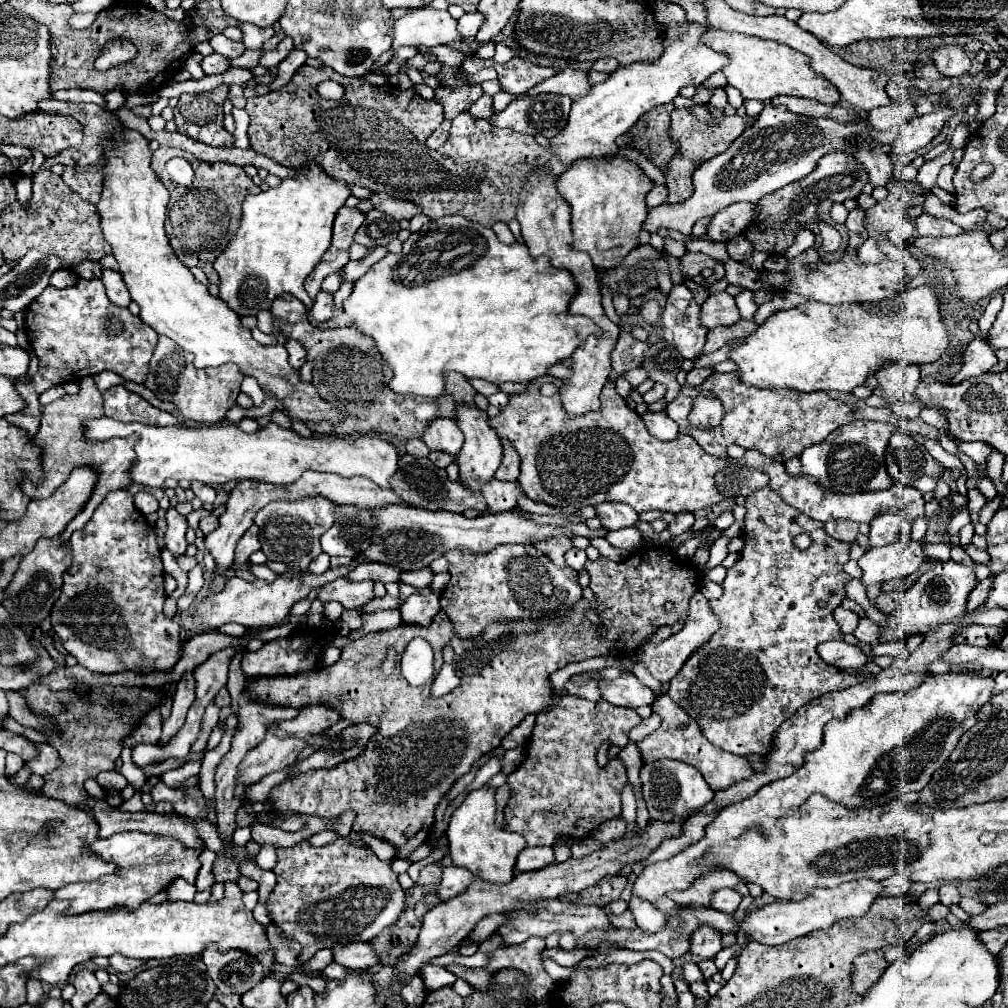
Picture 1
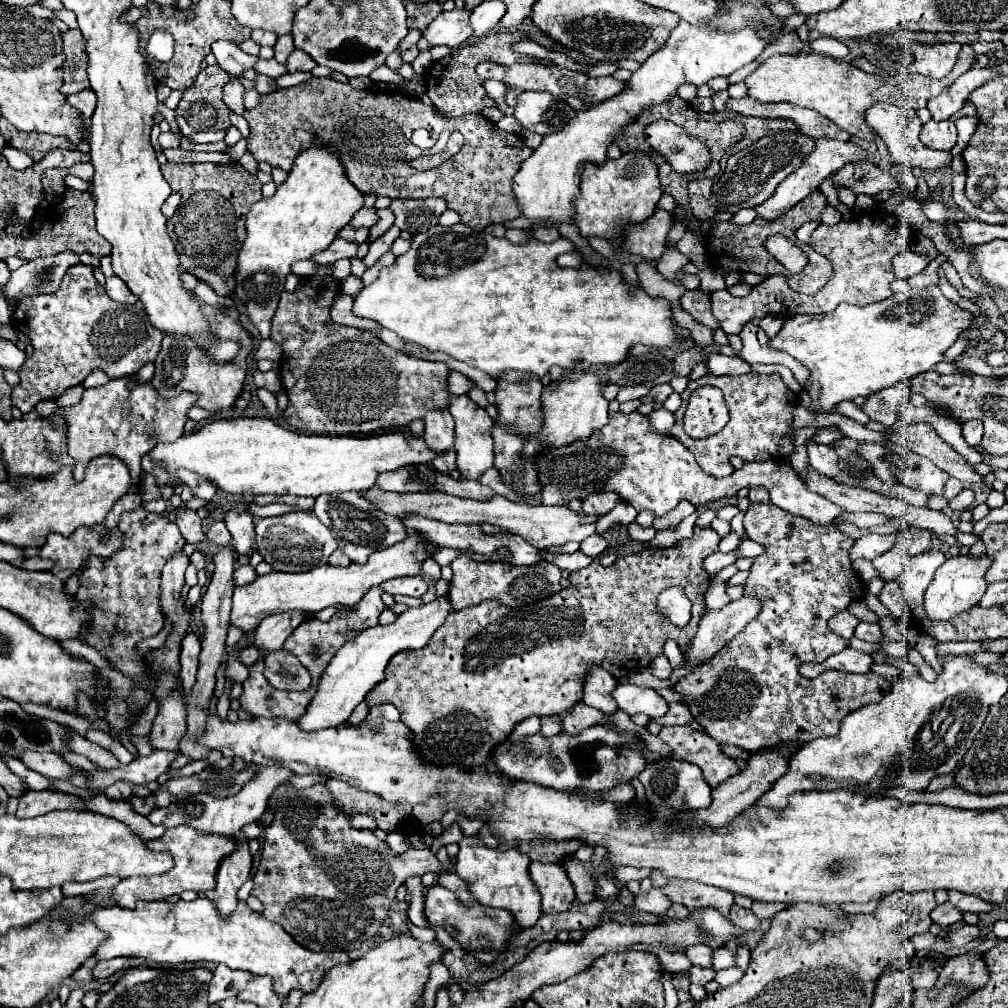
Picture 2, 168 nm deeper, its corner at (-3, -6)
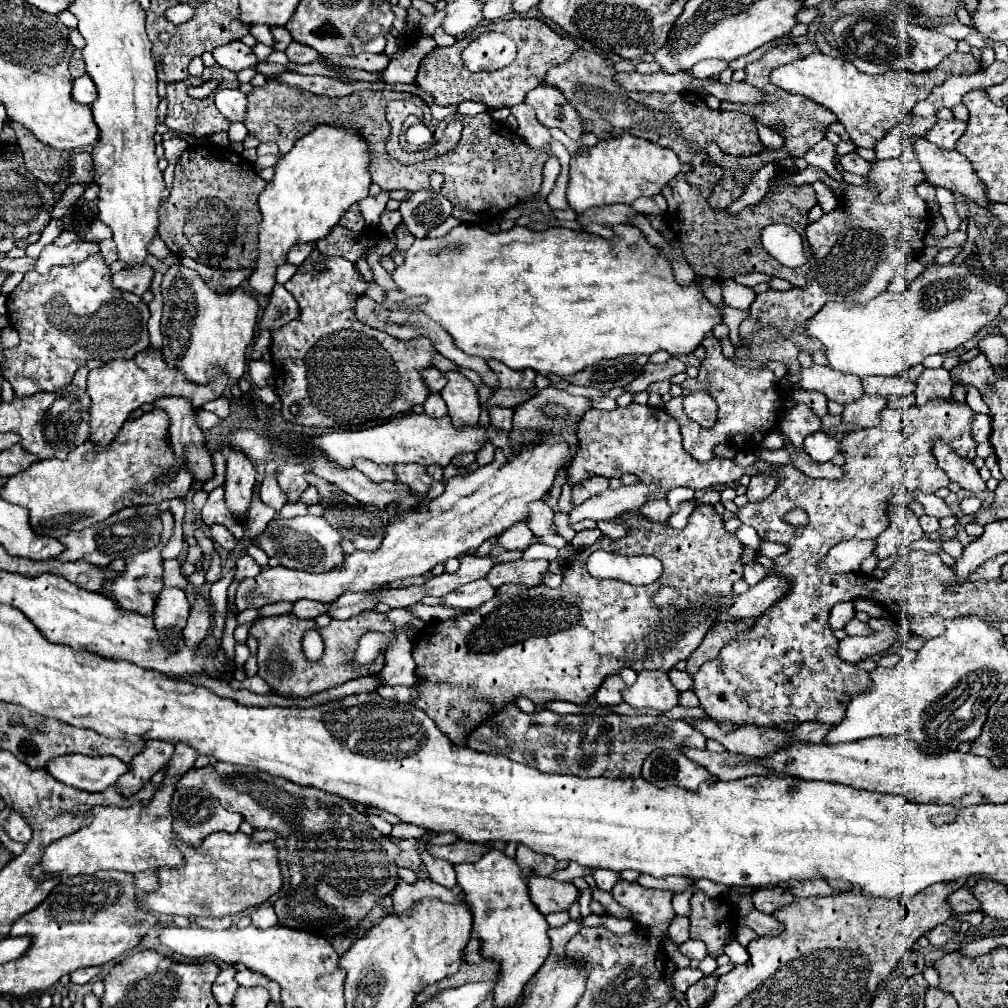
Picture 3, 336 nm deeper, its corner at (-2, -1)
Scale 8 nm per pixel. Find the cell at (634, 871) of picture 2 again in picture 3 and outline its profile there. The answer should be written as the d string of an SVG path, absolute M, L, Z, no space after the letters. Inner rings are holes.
M595 870L595 872L593 872L593 880L595 880L595 884L597 884L601 890L609 892L611 886L619 880L619 874L615 874L613 870Z

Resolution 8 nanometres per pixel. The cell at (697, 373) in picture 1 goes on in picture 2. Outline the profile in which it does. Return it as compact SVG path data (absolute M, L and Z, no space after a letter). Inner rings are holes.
M712 351L708 355L708 373L710 375L742 375L742 373L750 373L750 365L738 357L726 357L720 355L716 351Z

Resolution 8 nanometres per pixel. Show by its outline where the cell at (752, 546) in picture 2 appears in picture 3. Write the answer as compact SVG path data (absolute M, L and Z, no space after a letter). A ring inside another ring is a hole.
M761 542L761 554L775 560L779 554L785 554L789 552L789 546L785 544L779 544L779 542Z

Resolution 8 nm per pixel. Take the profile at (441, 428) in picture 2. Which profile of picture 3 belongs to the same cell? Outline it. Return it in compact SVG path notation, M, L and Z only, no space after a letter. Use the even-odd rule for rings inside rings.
M429 392L423 408L425 408L425 414L429 414L433 418L441 418L441 416L447 414L447 406L445 406L445 402L443 402L439 392Z

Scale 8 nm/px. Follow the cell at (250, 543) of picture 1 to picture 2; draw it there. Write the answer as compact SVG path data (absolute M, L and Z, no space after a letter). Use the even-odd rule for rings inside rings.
M240 505L230 509L224 521L228 525L228 531L232 533L232 545L238 551L238 555L250 555L254 551L252 545L256 533L254 533L254 519L250 513L246 513L246 507Z

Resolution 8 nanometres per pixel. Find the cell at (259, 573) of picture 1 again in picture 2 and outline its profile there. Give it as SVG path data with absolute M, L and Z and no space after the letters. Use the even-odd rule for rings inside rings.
M248 563L248 565L242 565L242 567L238 567L236 571L234 571L234 583L236 585L246 585L246 583L252 583L252 581L256 581L256 569Z

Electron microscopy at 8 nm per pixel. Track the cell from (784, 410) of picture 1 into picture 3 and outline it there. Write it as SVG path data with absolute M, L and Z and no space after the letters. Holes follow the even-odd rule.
M707 336L703 340L703 346L707 350L707 356L699 368L699 376L685 380L681 384L683 394L679 398L671 398L671 402L665 404L665 410L681 424L681 434L683 434L683 448L695 458L695 460L711 460L713 446L721 442L733 442L741 450L755 450L761 446L761 440L779 426L779 418L783 414L783 404L777 394L777 386L773 384L773 372L769 368L753 370L753 368L743 368L735 366L731 360L727 360L721 352L721 344L713 338ZM705 390L713 396L713 400L719 406L719 420L715 428L707 430L701 428L697 422L693 422L685 410L683 410L683 398L689 396L691 392Z

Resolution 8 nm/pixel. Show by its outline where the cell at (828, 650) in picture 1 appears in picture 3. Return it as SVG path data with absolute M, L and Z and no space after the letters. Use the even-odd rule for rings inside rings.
M890 617L870 618L871 636L847 636L839 642L839 656L855 664L887 652L897 640L897 623Z

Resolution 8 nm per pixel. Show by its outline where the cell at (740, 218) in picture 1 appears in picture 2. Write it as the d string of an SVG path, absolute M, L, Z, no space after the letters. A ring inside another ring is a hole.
M816 139L818 147L814 149L814 153L802 163L802 167L798 167L798 171L794 171L790 177L786 177L778 189L774 191L774 197L770 197L768 201L764 201L762 205L756 207L756 217L764 219L764 221L774 221L776 217L780 217L782 213L786 213L788 209L792 209L798 201L802 201L806 195L810 195L812 191L818 189L818 185L830 177L832 173L836 173L838 169L842 169L846 163L852 161L866 161L870 157L870 153L866 149L862 149L860 145L852 143L852 141L840 141L840 139Z

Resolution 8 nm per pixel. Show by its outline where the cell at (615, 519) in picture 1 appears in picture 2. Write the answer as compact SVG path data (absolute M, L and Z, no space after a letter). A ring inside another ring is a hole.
M596 493L594 497L586 497L586 501L582 501L582 511L586 515L602 517L610 513L618 503L622 503L622 499L616 493Z

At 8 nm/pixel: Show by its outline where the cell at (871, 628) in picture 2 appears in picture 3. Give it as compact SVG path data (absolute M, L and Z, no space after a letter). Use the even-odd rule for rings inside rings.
M853 618L853 620L849 620L849 622L845 624L845 632L847 632L849 636L869 636L871 628L869 628L867 622L861 622L861 620Z

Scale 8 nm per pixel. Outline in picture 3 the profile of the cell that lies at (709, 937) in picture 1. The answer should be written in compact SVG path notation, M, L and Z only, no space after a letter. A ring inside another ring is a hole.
M687 940L687 942L683 942L681 946L679 946L679 952L683 954L683 956L687 956L689 960L703 960L705 956L707 956L707 948L705 948L705 944L701 944L701 942L693 942L693 940Z

